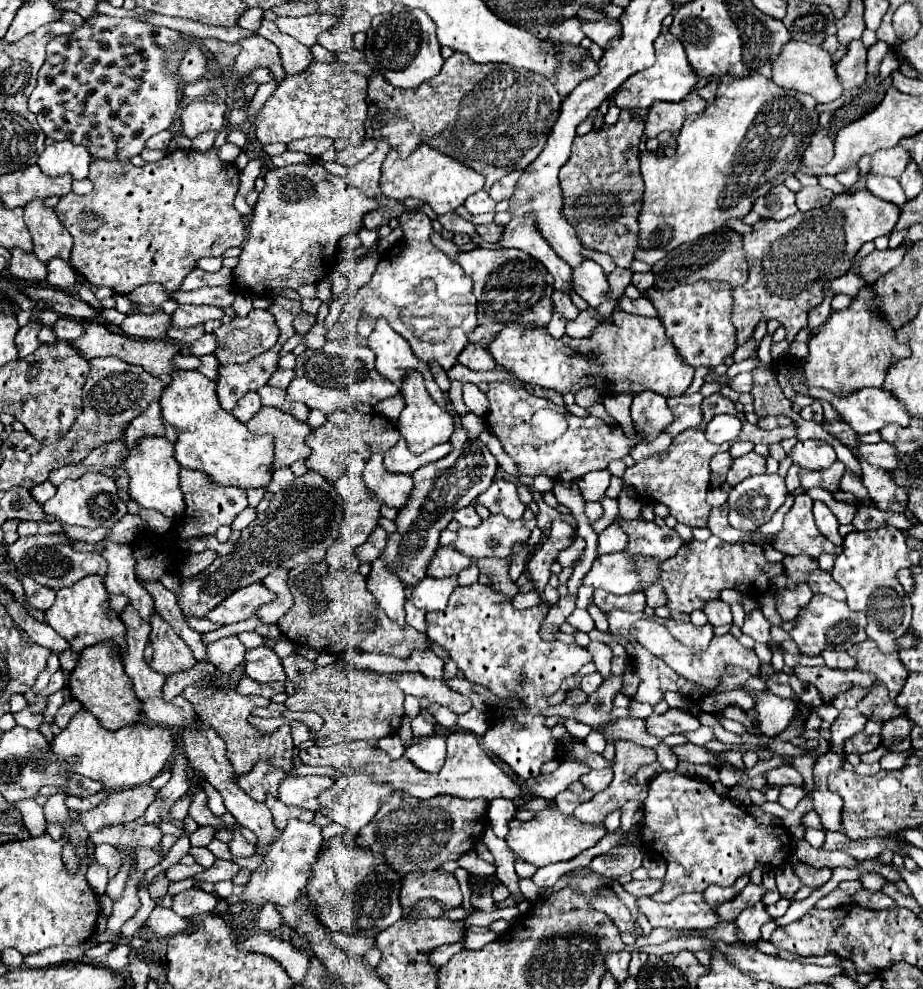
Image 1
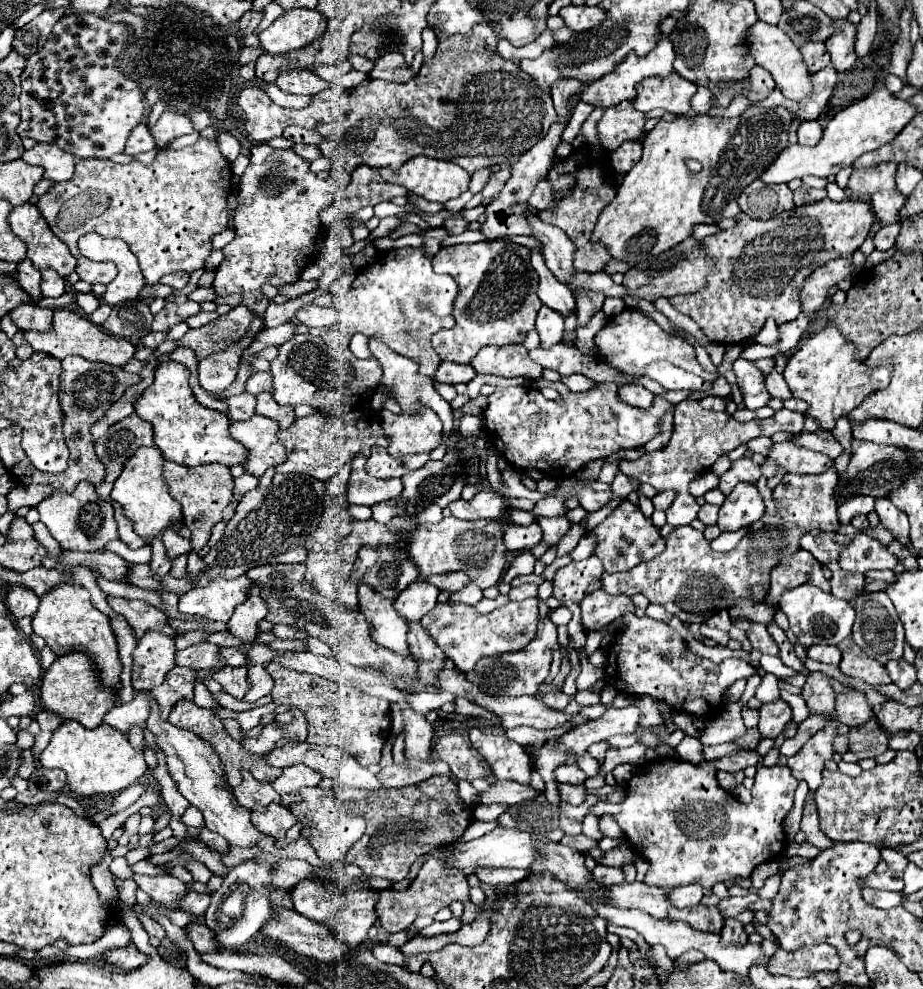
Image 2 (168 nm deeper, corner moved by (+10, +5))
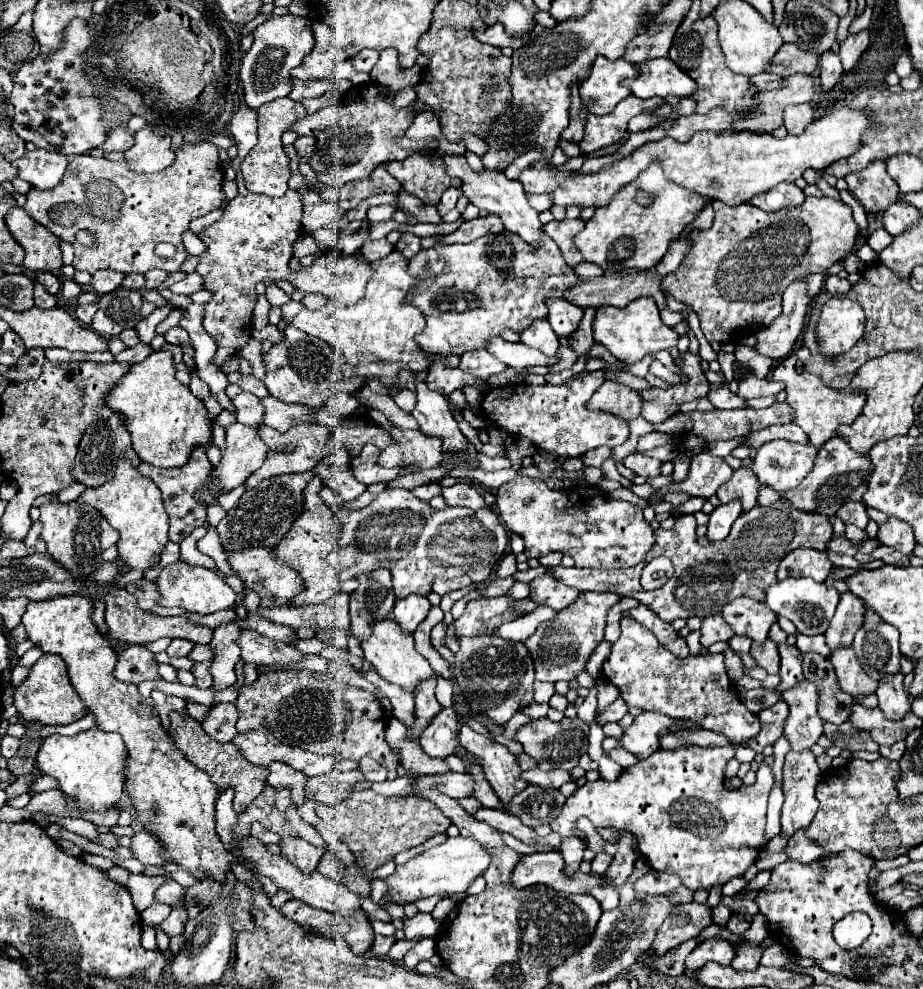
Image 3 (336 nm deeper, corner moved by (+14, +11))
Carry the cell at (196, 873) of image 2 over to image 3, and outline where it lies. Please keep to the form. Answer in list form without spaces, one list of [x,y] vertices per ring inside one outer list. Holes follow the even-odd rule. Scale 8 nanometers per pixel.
[[[144,829],[132,837],[132,845],[128,849],[132,851],[134,859],[138,859],[142,865],[162,865],[164,863],[164,859],[160,857],[164,851],[162,845],[152,833]]]

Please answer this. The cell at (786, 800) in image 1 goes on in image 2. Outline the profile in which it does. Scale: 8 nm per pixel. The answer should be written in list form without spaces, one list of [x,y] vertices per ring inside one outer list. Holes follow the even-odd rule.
[[[662,757],[656,761],[644,761],[636,765],[634,777],[628,783],[626,799],[618,805],[596,803],[592,813],[596,817],[610,813],[624,831],[624,837],[630,845],[650,863],[650,869],[644,881],[650,887],[682,887],[690,883],[700,883],[706,889],[712,889],[716,883],[734,881],[736,877],[748,877],[756,865],[772,861],[782,855],[786,847],[786,833],[782,827],[784,817],[794,805],[794,791],[798,781],[788,767],[760,767],[752,787],[752,803],[744,805],[734,795],[720,789],[716,781],[716,769],[706,761],[700,765],[686,763],[676,757]]]

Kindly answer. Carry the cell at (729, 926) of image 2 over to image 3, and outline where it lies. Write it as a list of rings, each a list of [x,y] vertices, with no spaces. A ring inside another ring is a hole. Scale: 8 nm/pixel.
[[[718,939],[718,941],[704,941],[704,943],[700,943],[700,945],[686,957],[684,967],[686,967],[688,971],[698,971],[700,967],[704,967],[704,965],[710,963],[710,961],[728,967],[732,959],[734,959],[734,947],[732,947],[732,943],[722,941],[722,939]]]

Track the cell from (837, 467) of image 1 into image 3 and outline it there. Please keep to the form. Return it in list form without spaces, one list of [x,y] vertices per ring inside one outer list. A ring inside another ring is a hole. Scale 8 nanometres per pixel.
[[[778,499],[776,503],[768,507],[756,505],[750,509],[750,513],[742,513],[728,535],[718,545],[706,545],[702,547],[697,542],[696,520],[693,514],[678,517],[674,529],[656,529],[654,531],[654,547],[646,553],[646,559],[638,563],[634,569],[616,569],[616,571],[598,571],[598,569],[566,569],[562,565],[558,567],[546,567],[546,571],[562,581],[568,587],[574,587],[578,591],[598,591],[598,593],[616,593],[620,597],[634,597],[648,609],[652,609],[662,621],[674,621],[678,617],[710,617],[718,615],[722,611],[722,605],[726,601],[734,601],[736,597],[750,597],[756,601],[764,601],[766,587],[776,583],[776,569],[786,557],[786,553],[808,547],[816,551],[826,551],[830,539],[832,539],[832,525],[828,517],[822,515],[808,515],[794,509],[788,501]],[[666,555],[674,563],[674,575],[672,579],[654,591],[646,591],[640,587],[640,573],[650,559]]]

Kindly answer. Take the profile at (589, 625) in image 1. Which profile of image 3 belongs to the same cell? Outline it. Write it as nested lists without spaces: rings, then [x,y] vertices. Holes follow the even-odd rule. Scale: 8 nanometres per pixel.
[[[536,607],[532,613],[520,617],[520,619],[514,619],[510,623],[504,623],[498,627],[498,635],[504,637],[504,639],[514,639],[514,641],[524,641],[526,637],[532,635],[532,631],[542,623],[542,621],[548,621],[556,615],[556,611],[552,609],[544,609],[544,607]]]

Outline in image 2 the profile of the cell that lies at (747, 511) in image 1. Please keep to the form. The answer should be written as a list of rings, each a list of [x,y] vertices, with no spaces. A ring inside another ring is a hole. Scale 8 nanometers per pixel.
[[[738,483],[720,507],[718,527],[722,531],[738,531],[756,523],[766,511],[758,485]]]

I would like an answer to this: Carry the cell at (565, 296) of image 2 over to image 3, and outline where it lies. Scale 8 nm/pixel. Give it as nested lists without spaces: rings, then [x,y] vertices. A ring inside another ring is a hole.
[[[566,299],[550,301],[548,323],[558,337],[572,337],[572,333],[580,327],[582,317],[584,317],[584,309],[570,305]]]

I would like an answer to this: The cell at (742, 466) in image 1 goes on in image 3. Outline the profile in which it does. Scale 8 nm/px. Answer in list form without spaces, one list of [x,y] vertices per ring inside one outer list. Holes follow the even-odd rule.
[[[740,467],[734,471],[732,479],[728,483],[724,483],[718,489],[718,499],[720,503],[730,503],[730,501],[740,501],[742,503],[742,511],[750,511],[752,507],[756,507],[756,497],[758,497],[758,479],[754,477],[754,473],[750,473],[748,467]]]

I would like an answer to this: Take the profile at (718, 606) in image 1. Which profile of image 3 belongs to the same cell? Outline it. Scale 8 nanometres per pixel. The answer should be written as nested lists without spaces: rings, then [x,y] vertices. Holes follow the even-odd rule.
[[[722,615],[702,619],[702,627],[700,627],[700,645],[702,647],[708,649],[712,643],[728,641],[732,637],[734,637],[734,631],[730,629],[730,625],[726,625]]]

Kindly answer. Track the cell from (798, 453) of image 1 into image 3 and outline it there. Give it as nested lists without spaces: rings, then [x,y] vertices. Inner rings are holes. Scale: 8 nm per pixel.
[[[776,439],[756,451],[752,471],[760,483],[778,493],[784,493],[786,489],[798,485],[806,473],[810,473],[816,453],[818,449],[812,445]]]

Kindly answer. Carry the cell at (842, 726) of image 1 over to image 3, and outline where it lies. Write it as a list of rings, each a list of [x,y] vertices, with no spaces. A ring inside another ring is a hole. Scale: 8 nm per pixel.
[[[790,751],[784,761],[784,807],[780,837],[792,837],[800,829],[808,829],[818,809],[814,789],[822,779],[822,771],[814,753]]]

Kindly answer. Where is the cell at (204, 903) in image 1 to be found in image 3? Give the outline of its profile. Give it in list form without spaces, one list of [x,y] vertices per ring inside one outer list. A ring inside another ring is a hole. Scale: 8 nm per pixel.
[[[130,875],[126,889],[130,891],[132,897],[132,905],[136,907],[136,911],[144,911],[146,907],[152,905],[154,893],[158,891],[158,887],[164,883],[164,877],[146,877],[146,875]]]

